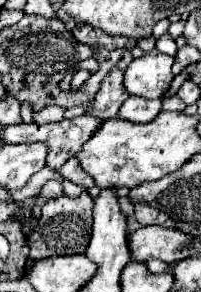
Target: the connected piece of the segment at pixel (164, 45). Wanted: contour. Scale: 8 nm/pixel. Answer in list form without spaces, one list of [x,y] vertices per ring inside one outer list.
[[[165,33],[161,39],[157,39],[157,45],[155,45],[161,53],[167,53],[167,55],[175,55],[175,51],[177,51],[177,47],[175,47],[175,39],[169,35],[169,33]]]

